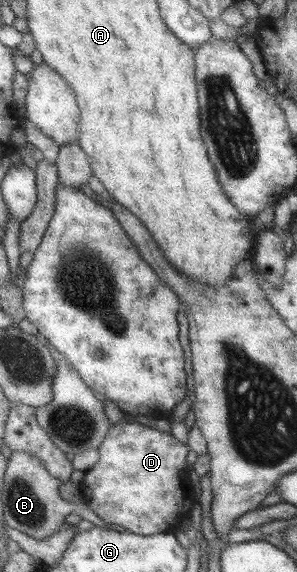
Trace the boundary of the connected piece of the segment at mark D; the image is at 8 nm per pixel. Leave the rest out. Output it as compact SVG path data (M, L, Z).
M122 420L110 424L96 449L98 461L83 471L78 485L81 499L96 516L140 536L165 533L186 524L187 504L194 497L186 468L186 444L169 432Z

